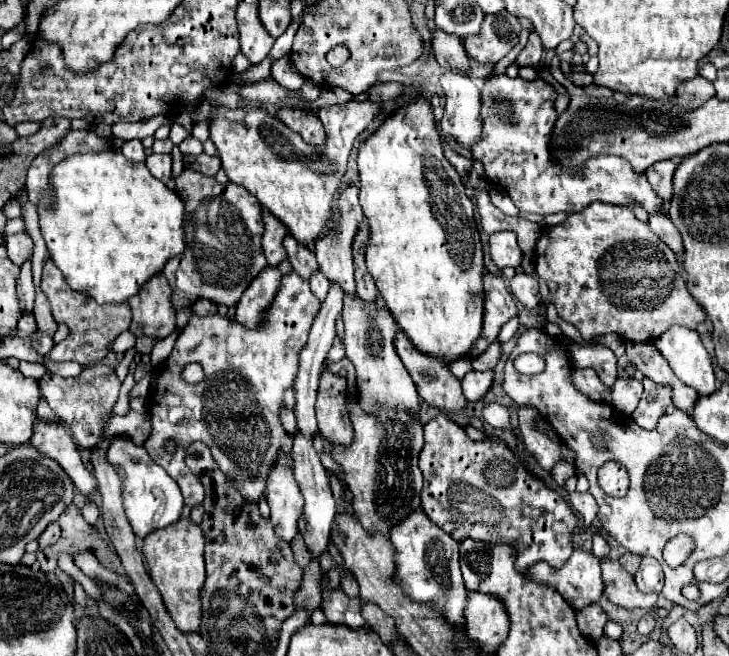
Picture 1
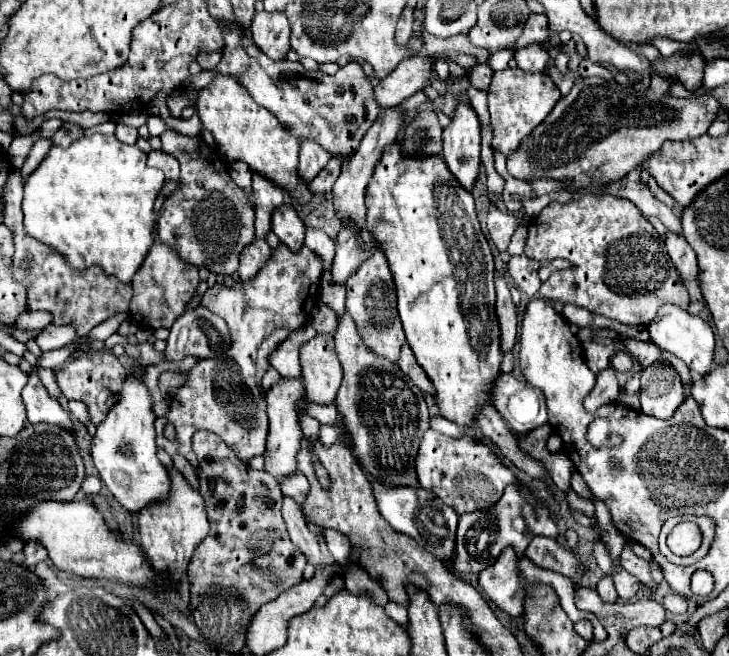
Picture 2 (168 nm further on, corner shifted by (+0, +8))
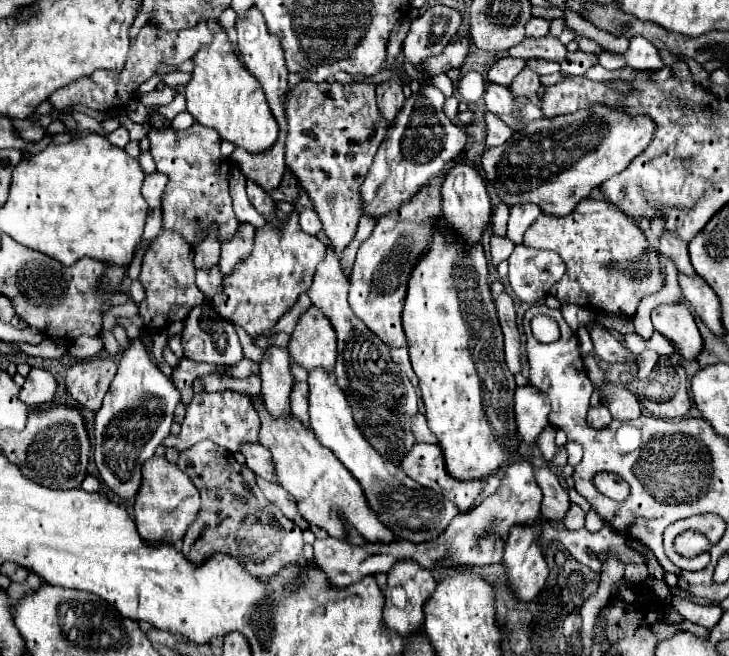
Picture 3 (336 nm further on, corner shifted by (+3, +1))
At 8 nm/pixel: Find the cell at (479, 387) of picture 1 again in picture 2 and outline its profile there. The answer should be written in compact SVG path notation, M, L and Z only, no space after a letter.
M501 373L495 381L491 401L517 435L525 435L547 421L543 391L531 387L529 383L517 381L513 375Z

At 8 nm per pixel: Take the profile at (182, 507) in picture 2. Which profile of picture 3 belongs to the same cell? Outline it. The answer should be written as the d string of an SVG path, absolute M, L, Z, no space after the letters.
M150 458L142 466L142 488L134 502L134 520L138 534L146 544L170 544L176 546L182 536L186 536L186 528L196 520L200 508L200 496L190 478L170 464L166 458Z

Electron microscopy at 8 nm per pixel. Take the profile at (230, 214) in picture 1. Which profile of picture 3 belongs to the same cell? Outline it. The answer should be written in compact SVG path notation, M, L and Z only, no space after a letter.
M194 122L188 130L150 128L148 138L156 170L170 178L162 194L162 228L178 232L192 248L208 238L212 226L218 226L220 242L234 236L240 220L232 210L228 182L216 176L212 178L212 164L228 164L228 160L220 154L220 136L214 130Z

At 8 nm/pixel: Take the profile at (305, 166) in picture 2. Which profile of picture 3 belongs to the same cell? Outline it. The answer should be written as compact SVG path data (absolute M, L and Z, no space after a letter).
M286 172L282 178L282 184L270 192L274 202L294 202L300 196L300 184L294 180L292 172Z

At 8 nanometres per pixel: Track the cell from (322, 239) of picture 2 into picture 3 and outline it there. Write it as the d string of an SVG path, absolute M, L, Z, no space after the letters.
M304 210L302 214L300 214L300 228L304 230L304 232L308 232L308 234L318 234L318 230L322 230L322 224L320 224L320 218L318 218L318 214L314 212L314 210Z

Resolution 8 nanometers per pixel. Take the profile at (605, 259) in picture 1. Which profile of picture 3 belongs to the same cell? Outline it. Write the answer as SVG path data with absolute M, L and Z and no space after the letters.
M586 198L568 216L540 214L536 222L526 230L524 244L536 250L554 250L564 260L566 276L562 276L562 280L554 284L554 288L550 290L550 294L554 294L562 304L576 304L588 310L602 310L608 314L632 318L644 296L650 296L662 290L662 270L660 270L660 260L656 250L648 244L638 224L610 202Z

